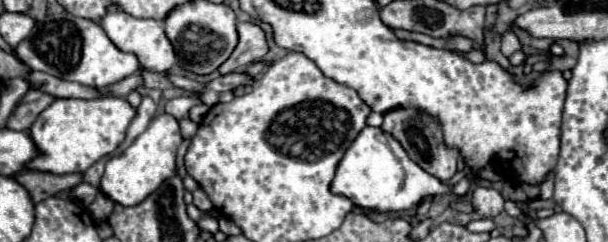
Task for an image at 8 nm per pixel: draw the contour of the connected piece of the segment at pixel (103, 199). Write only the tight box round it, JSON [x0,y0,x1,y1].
[89,193,113,223]

